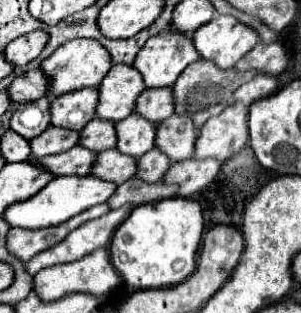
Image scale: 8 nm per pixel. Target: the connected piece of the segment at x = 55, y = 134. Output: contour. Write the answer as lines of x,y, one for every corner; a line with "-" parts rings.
48,127
42,135
30,139
30,149
34,157
44,157
44,155
56,155
72,149
76,145
78,131
68,131
60,127

